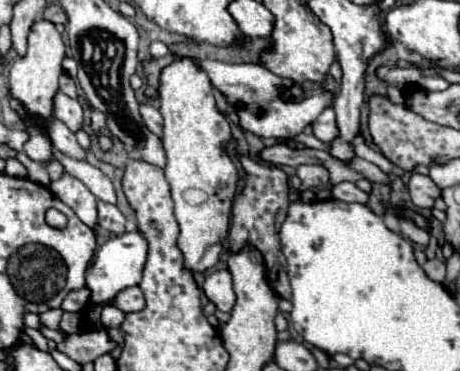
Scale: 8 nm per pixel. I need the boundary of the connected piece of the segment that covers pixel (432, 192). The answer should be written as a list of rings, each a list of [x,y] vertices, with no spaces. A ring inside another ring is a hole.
[[[412,172],[410,174],[410,182],[408,182],[408,190],[412,196],[412,202],[416,208],[432,208],[434,200],[440,196],[440,188],[430,180],[430,176]]]

